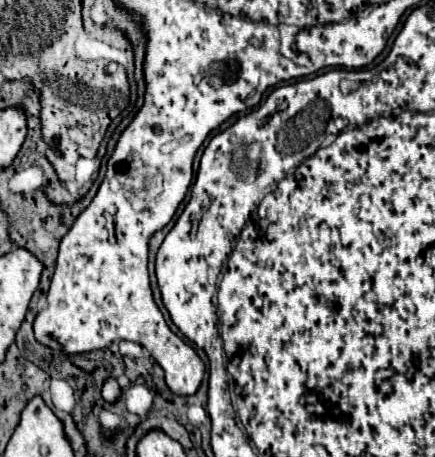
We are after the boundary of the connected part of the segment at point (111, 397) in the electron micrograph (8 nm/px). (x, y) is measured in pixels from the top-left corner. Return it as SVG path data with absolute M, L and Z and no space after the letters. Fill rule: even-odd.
M108 379L108 381L104 383L104 387L102 387L102 397L104 397L106 401L110 401L110 403L120 397L120 385L118 385L116 379Z

